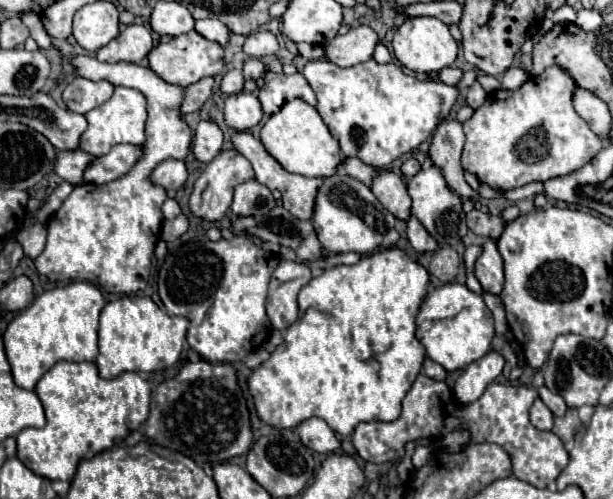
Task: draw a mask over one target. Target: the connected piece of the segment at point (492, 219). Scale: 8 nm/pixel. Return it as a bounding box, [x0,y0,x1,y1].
[466,210,504,238]

